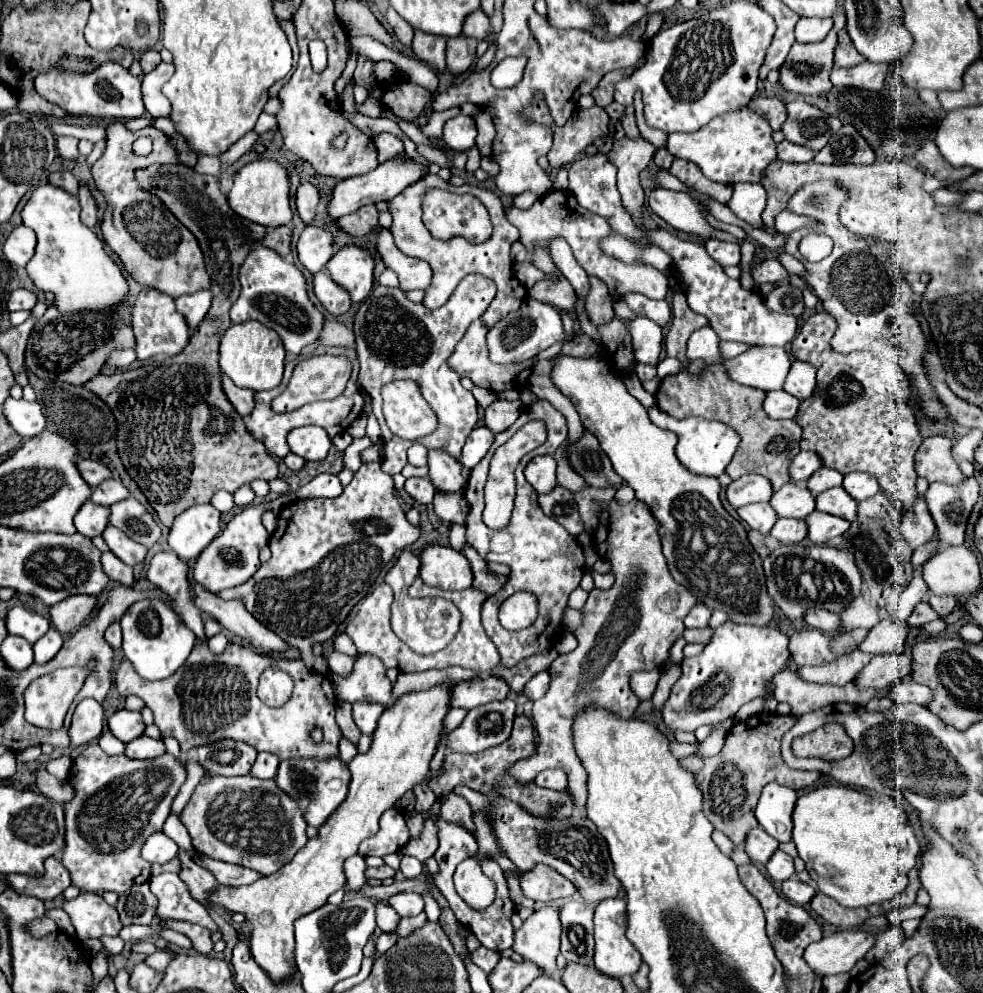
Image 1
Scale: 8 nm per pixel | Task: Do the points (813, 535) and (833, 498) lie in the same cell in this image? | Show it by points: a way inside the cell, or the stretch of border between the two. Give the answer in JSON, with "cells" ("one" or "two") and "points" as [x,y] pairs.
{"cells":"two","points":[[815,510],[821,511],[822,513],[829,513],[830,515],[841,517],[842,519],[846,519],[846,521],[851,522]]}

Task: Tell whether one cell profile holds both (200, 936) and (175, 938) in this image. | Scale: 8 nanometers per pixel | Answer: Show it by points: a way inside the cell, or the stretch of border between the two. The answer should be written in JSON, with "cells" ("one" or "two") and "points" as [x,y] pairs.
{"cells":"two","points":[[163,929],[172,929],[178,933],[181,933],[182,935],[186,935],[186,937],[188,937],[188,939],[192,941],[193,951]]}

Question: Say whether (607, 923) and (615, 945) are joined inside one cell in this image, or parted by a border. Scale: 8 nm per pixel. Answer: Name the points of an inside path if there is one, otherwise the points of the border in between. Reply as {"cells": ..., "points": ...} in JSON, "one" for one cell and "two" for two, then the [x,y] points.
{"cells":"one","points":[[609,934]]}

